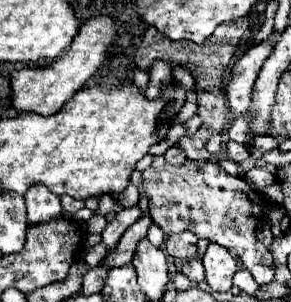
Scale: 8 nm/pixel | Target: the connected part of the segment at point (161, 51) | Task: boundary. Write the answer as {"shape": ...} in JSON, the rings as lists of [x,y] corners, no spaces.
{"shape":[[[250,16],[248,18],[240,18],[240,20],[234,20],[234,22],[226,22],[222,26],[218,26],[218,30],[202,44],[194,44],[194,42],[170,42],[170,38],[164,38],[164,34],[158,34],[158,30],[154,28],[148,28],[148,32],[144,34],[142,38],[142,44],[140,48],[136,50],[136,66],[142,68],[144,72],[150,74],[150,66],[156,62],[156,60],[162,60],[166,62],[168,66],[176,68],[176,66],[184,66],[192,72],[194,80],[196,80],[196,96],[198,96],[198,116],[202,118],[202,126],[200,130],[196,132],[196,136],[190,136],[190,138],[182,138],[178,142],[180,150],[190,158],[190,160],[212,160],[212,154],[206,150],[206,142],[212,134],[216,132],[224,132],[228,128],[228,122],[226,120],[226,114],[228,114],[228,108],[224,106],[224,66],[228,66],[230,62],[230,56],[226,58],[224,54],[234,54],[238,50],[238,44],[240,40],[244,38],[244,34],[250,30]]]}

